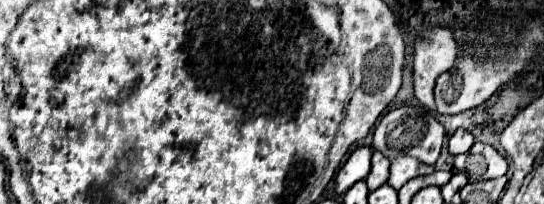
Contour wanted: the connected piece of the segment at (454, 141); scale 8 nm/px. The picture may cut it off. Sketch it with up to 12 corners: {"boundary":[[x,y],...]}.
{"boundary":[[456,130],[448,140],[452,156],[468,152],[474,136]]}

